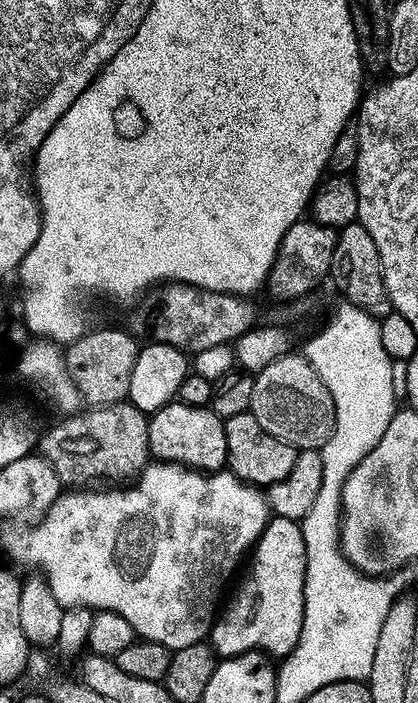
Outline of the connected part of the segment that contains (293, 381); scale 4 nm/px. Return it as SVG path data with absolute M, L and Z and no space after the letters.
M294 355L280 356L261 372L255 373L250 410L254 418L258 418L258 426L262 426L266 434L274 434L274 438L294 446L297 450L320 450L336 432L334 398L316 373L312 361L303 355Z

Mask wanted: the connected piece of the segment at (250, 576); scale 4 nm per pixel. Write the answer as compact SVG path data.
M273 515L256 539L256 547L250 553L251 560L252 565L236 597L229 602L225 612L223 609L215 617L210 643L220 658L241 656L244 652L257 650L267 650L273 657L287 658L300 641L304 621L306 542L299 523Z

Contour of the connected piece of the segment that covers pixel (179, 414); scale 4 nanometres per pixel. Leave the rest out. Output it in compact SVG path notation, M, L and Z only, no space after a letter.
M173 402L162 406L157 412L148 416L148 450L157 461L175 462L190 468L195 468L205 474L221 471L228 463L228 451L226 450L226 430L224 420L212 413L211 407L190 406Z

